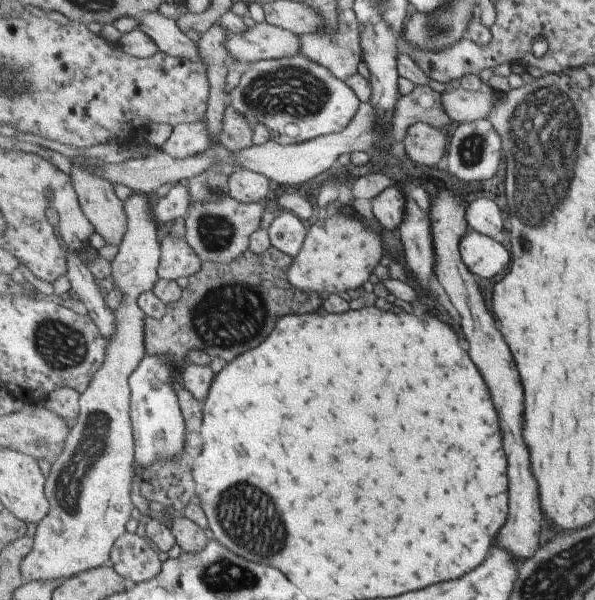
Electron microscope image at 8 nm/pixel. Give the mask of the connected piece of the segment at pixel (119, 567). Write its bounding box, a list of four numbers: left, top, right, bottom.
[110,533,162,583]

